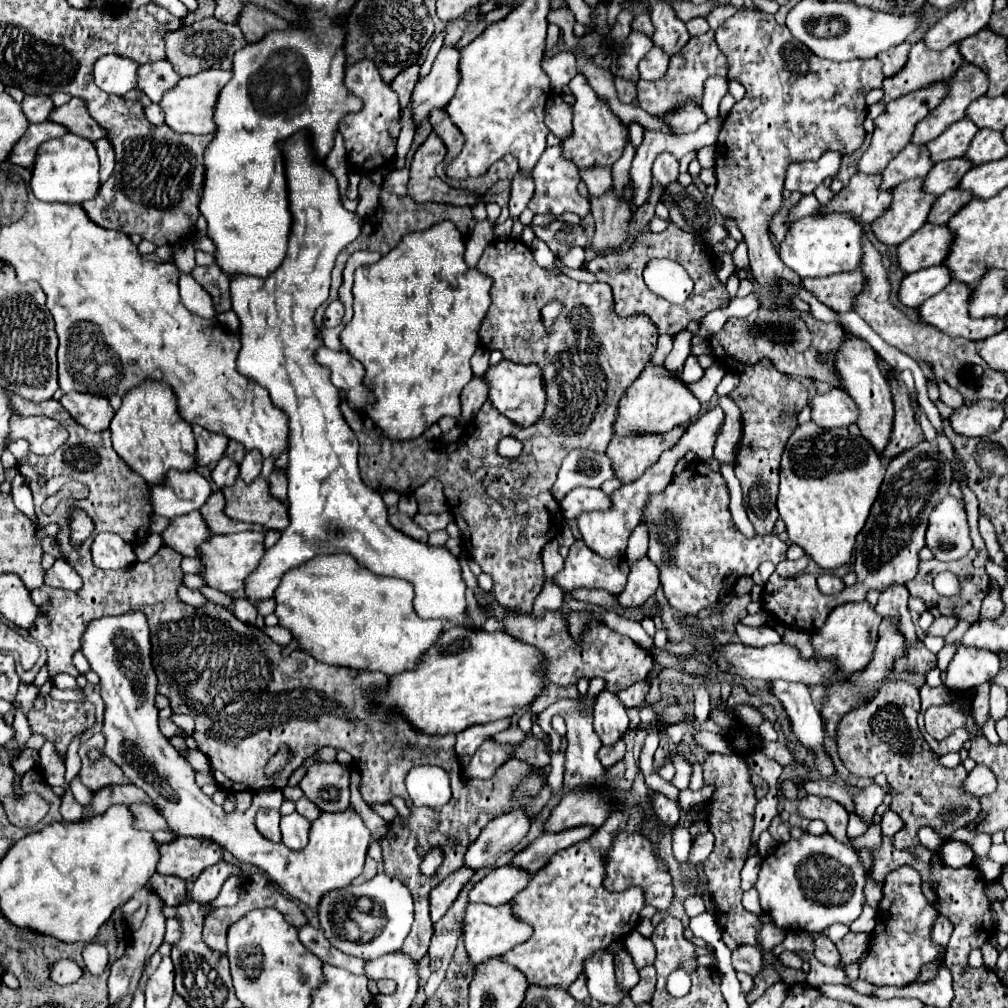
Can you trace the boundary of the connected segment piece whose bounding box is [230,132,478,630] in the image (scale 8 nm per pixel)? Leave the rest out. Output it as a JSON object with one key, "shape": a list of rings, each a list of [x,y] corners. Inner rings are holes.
{"shape":[[[298,132],[290,140],[282,142],[282,152],[286,158],[286,176],[288,176],[288,192],[290,192],[290,210],[294,216],[288,254],[284,264],[266,280],[254,276],[238,276],[230,280],[232,292],[232,310],[240,320],[240,342],[242,348],[238,352],[238,370],[264,384],[270,392],[270,398],[276,408],[286,412],[288,428],[290,428],[290,452],[288,452],[288,516],[290,526],[282,532],[280,540],[262,556],[258,568],[244,580],[246,598],[252,604],[272,598],[280,578],[288,568],[300,566],[314,558],[316,554],[334,554],[348,552],[360,564],[368,566],[374,574],[382,576],[398,576],[410,580],[416,588],[414,610],[420,618],[448,618],[448,622],[464,626],[468,630],[478,630],[472,620],[466,616],[466,584],[462,580],[460,560],[446,546],[430,546],[418,542],[404,532],[396,530],[388,522],[388,512],[382,496],[368,488],[358,472],[358,440],[350,426],[346,424],[340,412],[338,390],[330,382],[330,370],[316,362],[314,354],[320,346],[324,346],[322,336],[314,324],[314,314],[320,304],[328,300],[330,292],[330,272],[334,268],[334,260],[342,248],[354,242],[360,236],[362,218],[342,208],[336,178],[314,158],[310,148],[310,140],[306,132]]]}

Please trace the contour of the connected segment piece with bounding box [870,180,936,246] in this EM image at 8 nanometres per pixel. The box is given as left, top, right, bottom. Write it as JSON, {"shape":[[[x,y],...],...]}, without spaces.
{"shape":[[[908,180],[892,190],[890,208],[870,224],[870,230],[882,244],[898,246],[922,228],[936,196],[928,196],[920,188],[922,180]]]}

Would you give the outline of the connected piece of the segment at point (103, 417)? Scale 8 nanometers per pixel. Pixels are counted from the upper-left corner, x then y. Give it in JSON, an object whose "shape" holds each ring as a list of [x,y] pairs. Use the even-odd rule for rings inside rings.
{"shape":[[[68,392],[61,398],[60,403],[84,428],[92,432],[106,430],[114,410],[106,396],[88,394],[88,392]]]}

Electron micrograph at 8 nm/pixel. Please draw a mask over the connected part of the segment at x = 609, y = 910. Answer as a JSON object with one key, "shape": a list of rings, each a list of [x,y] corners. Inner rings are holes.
{"shape":[[[638,810],[616,812],[610,816],[588,842],[574,844],[568,850],[560,850],[550,862],[540,868],[528,886],[518,892],[512,902],[514,918],[528,922],[534,930],[528,942],[502,954],[502,962],[518,968],[528,984],[536,986],[558,986],[570,988],[570,984],[582,974],[580,964],[588,952],[606,948],[612,942],[626,938],[638,922],[638,912],[644,908],[644,896],[640,888],[624,892],[608,892],[602,886],[604,878],[604,852],[612,846],[612,836],[624,828],[626,832],[642,832],[644,814]]]}

